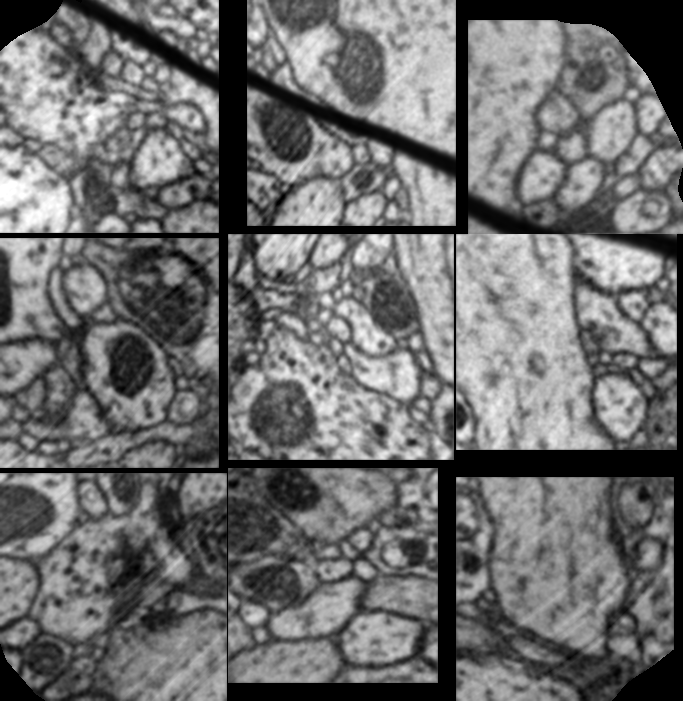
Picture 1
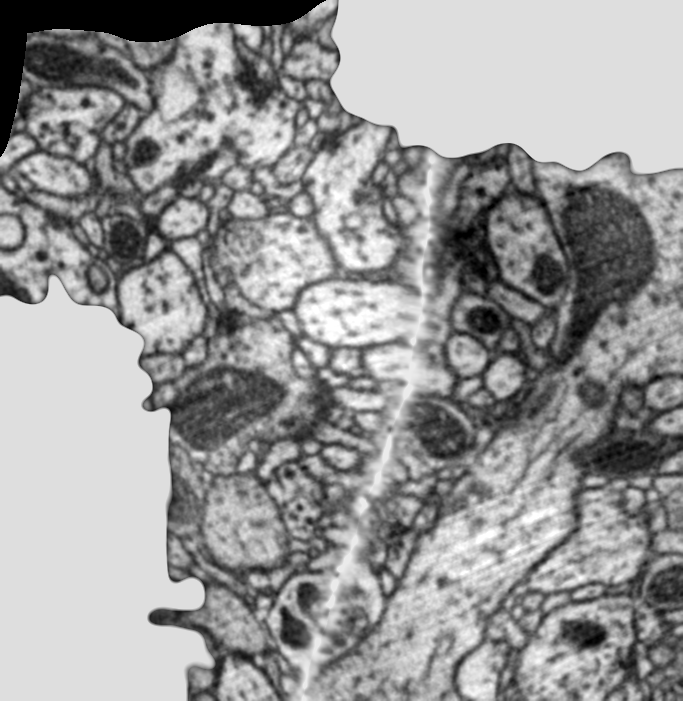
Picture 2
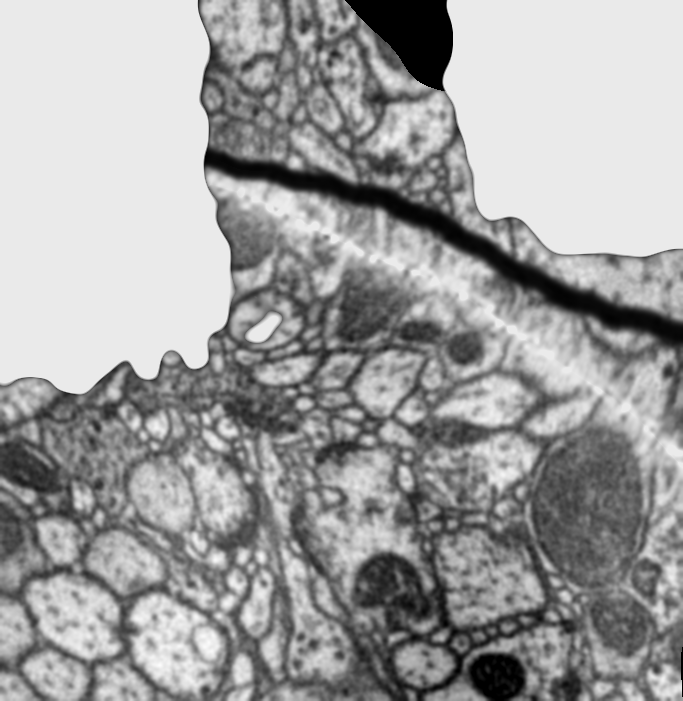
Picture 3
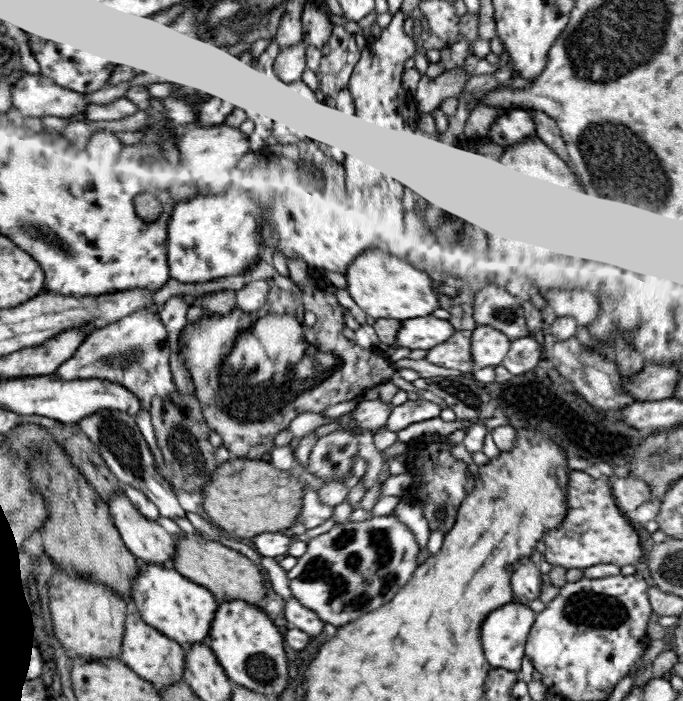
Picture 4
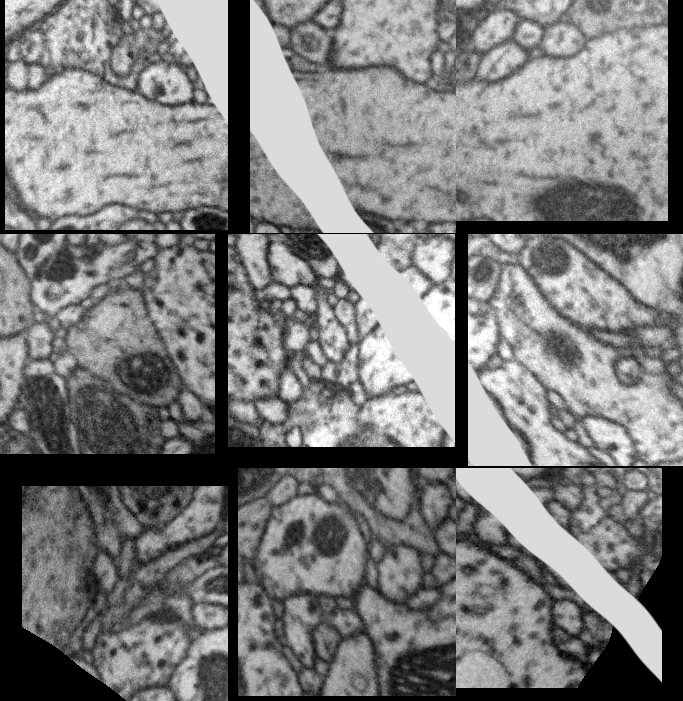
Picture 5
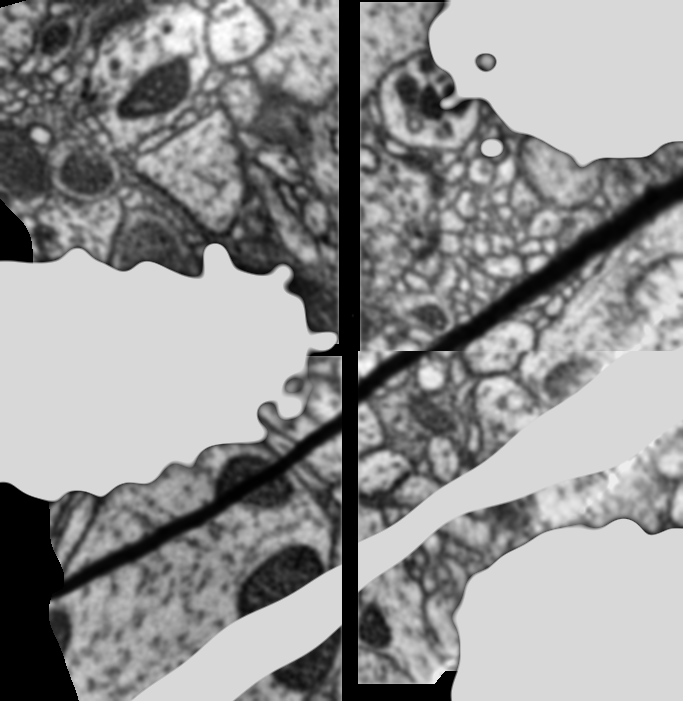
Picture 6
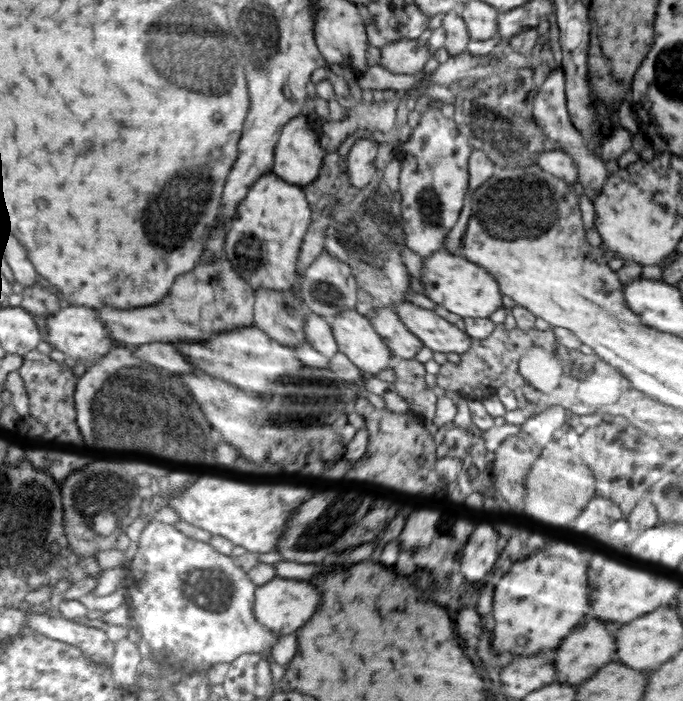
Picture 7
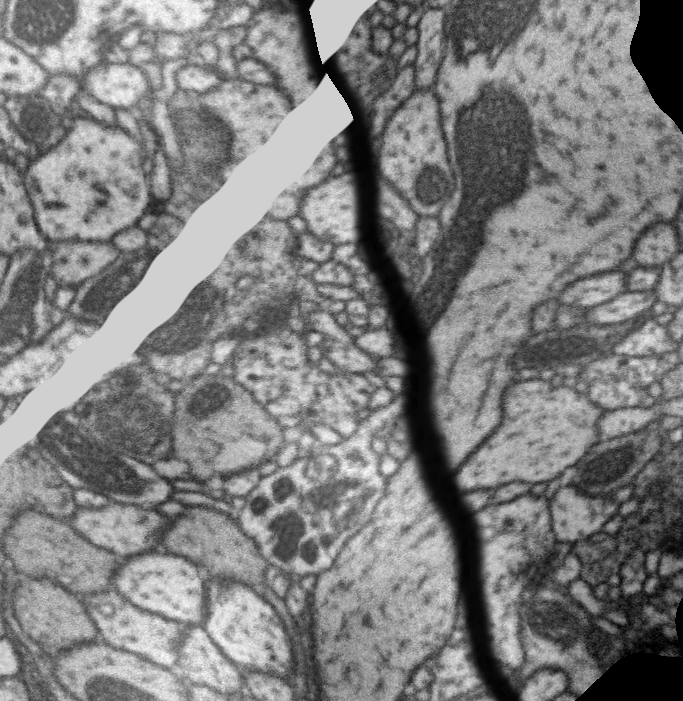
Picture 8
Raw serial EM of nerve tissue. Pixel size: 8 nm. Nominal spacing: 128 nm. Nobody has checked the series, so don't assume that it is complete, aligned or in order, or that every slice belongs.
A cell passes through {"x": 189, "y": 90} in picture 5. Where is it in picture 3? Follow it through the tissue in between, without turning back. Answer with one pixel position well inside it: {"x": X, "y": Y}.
{"x": 423, "y": 665}

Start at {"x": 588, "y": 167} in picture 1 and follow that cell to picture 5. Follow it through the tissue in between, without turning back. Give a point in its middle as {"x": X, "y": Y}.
{"x": 499, "y": 25}

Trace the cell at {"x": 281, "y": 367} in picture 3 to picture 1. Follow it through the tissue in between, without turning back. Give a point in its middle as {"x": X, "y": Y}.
{"x": 329, "y": 247}

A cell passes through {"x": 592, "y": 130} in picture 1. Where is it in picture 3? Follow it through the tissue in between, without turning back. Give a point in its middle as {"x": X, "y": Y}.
{"x": 643, "y": 395}

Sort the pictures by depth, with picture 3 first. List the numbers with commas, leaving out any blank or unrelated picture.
3, 7, 6, 4, 2, 8, 5, 1

